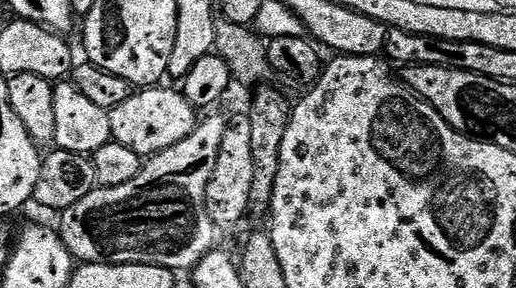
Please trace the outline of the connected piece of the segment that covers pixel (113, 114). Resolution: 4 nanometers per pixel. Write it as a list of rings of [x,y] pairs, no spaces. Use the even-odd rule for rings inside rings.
[[[166,85],[135,90],[128,101],[116,105],[109,112],[111,140],[143,157],[158,155],[164,149],[184,141],[184,137],[191,135],[200,122],[199,116],[194,116],[197,115],[196,109],[184,98],[181,90],[169,91]]]

